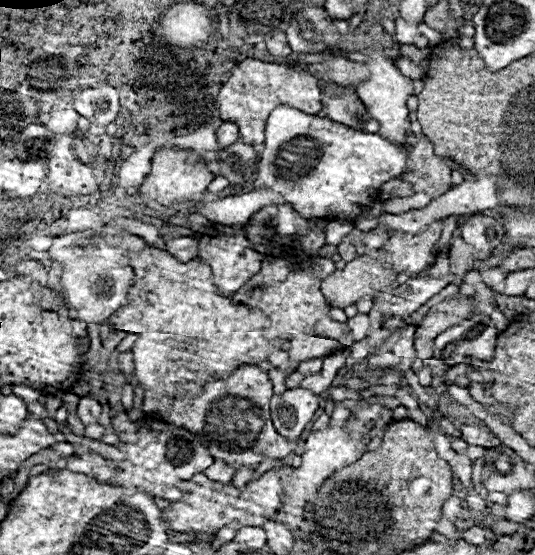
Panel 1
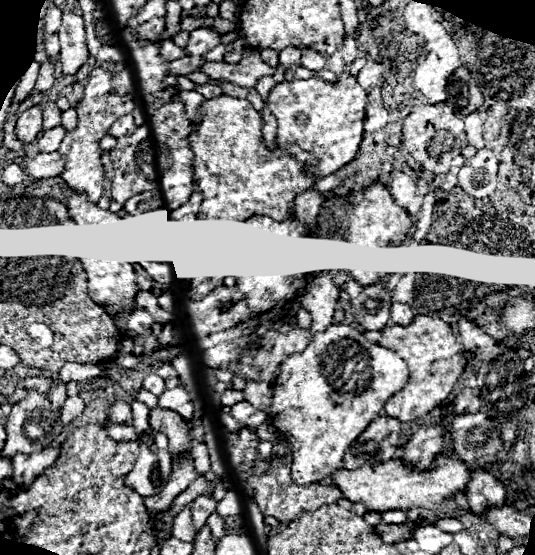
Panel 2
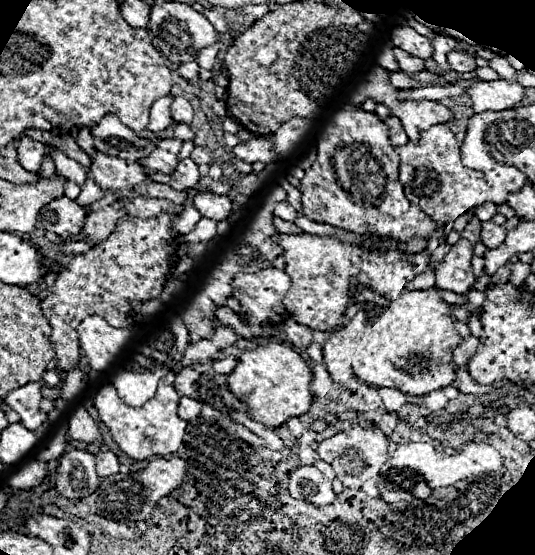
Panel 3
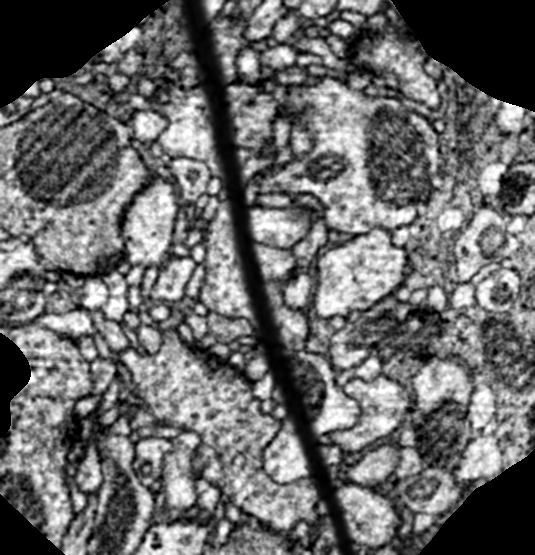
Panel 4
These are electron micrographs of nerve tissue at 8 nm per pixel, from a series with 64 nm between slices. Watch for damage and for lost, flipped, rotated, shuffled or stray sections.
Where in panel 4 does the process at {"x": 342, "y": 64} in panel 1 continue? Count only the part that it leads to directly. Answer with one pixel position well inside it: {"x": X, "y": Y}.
{"x": 376, "y": 465}

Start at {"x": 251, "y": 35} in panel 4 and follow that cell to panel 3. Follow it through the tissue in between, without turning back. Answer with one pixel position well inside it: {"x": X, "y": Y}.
{"x": 528, "y": 205}

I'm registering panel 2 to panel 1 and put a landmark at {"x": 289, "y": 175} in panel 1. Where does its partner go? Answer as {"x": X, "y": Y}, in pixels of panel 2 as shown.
{"x": 333, "y": 357}

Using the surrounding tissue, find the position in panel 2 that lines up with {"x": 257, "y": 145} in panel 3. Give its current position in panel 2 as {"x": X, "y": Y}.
{"x": 136, "y": 335}

